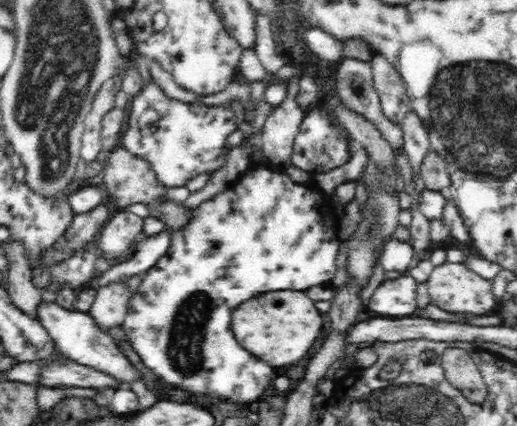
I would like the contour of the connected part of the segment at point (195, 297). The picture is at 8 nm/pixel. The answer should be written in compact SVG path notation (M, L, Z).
M266 163L248 164L235 182L232 182L222 192L215 194L210 200L206 200L206 202L202 202L200 206L197 206L182 228L170 230L167 253L162 255L162 258L159 258L158 262L155 262L154 266L150 267L144 274L137 291L132 294L131 299L128 301L126 316L121 324L132 350L138 352L142 364L174 390L184 390L184 392L188 392L192 396L210 396L210 398L216 398L216 400L222 400L222 402L250 404L250 402L260 399L268 386L270 386L270 390L274 390L274 382L277 382L277 380L274 380L276 370L270 368L260 358L254 358L254 354L244 350L236 340L224 340L224 338L234 338L231 329L234 310L240 304L262 296L262 292L277 292L280 290L305 291L313 288L313 286L329 286L334 280L334 275L337 271L336 257L341 241L336 236L332 236L336 232L326 230L326 228L334 226L332 220L330 220L330 216L332 216L330 210L332 208L326 206L326 197L317 189L308 188L303 186L302 183L290 180L290 176L285 173L283 168L272 167Z

